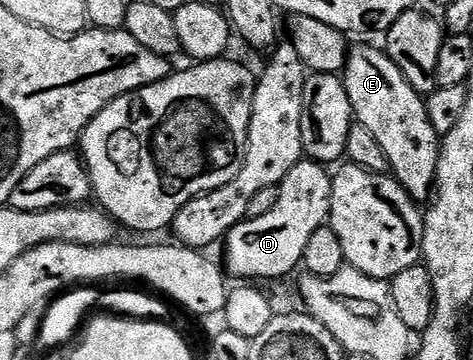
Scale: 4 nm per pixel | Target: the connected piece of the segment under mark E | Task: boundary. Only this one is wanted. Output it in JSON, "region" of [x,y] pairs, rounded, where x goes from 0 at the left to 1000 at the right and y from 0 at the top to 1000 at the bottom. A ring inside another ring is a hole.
{"region":[[[742,128],[727,228],[751,333],[780,358],[803,414],[812,414],[831,494],[875,556],[907,556],[918,539],[930,378],[913,358],[913,336],[905,336],[899,272],[863,236],[863,214],[837,192],[837,169],[822,164],[805,128]]]}

